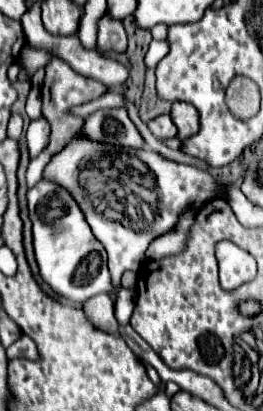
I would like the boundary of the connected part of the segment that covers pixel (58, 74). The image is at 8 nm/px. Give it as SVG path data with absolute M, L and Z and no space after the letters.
M51 59L47 63L47 67L45 67L45 83L43 83L43 89L41 89L41 97L43 97L43 117L51 125L51 137L49 137L49 145L35 159L31 159L31 163L29 163L29 169L27 169L27 183L29 183L29 187L33 187L43 177L43 167L47 167L47 163L51 161L51 155L57 155L73 139L73 135L81 129L83 119L79 115L73 115L71 109L77 107L77 105L89 103L93 99L99 99L105 93L107 93L105 85L97 83L95 79L83 77L81 73L73 71L65 61Z

